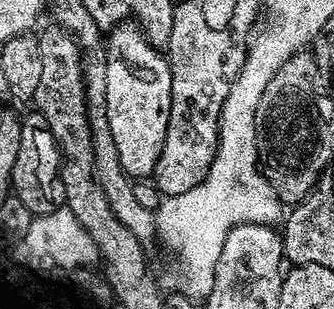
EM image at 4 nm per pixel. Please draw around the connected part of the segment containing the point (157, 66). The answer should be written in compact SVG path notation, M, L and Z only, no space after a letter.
M122 24L111 30L107 36L107 124L111 128L111 140L115 140L115 149L119 151L119 164L133 180L152 179L153 169L159 164L163 146L167 140L167 124L171 120L171 68L168 57L158 47L152 46L140 26L136 24Z

